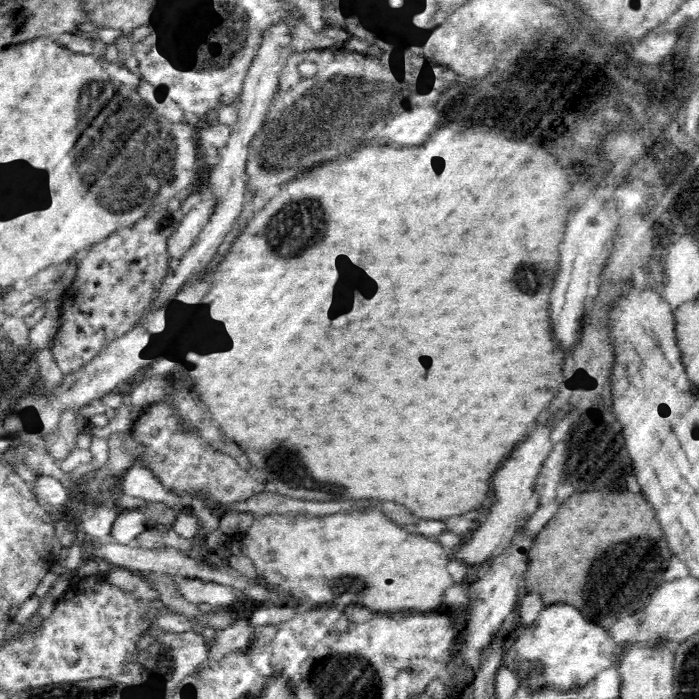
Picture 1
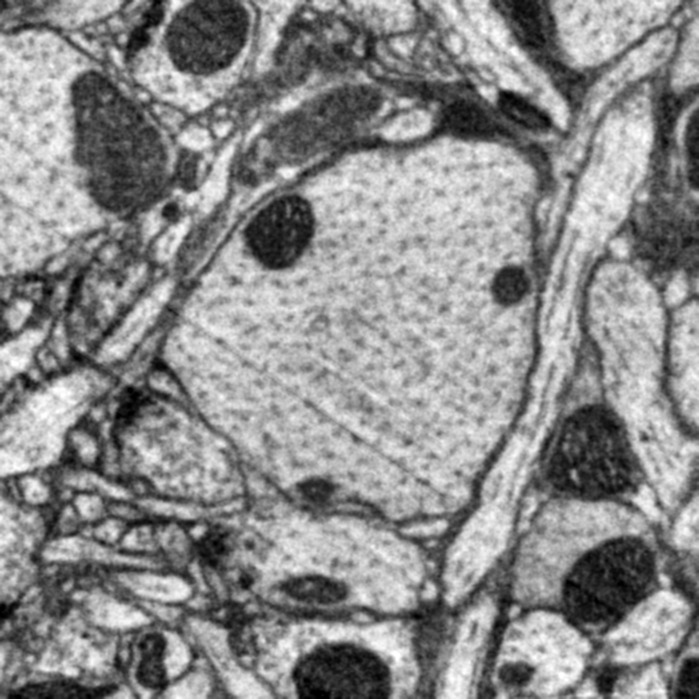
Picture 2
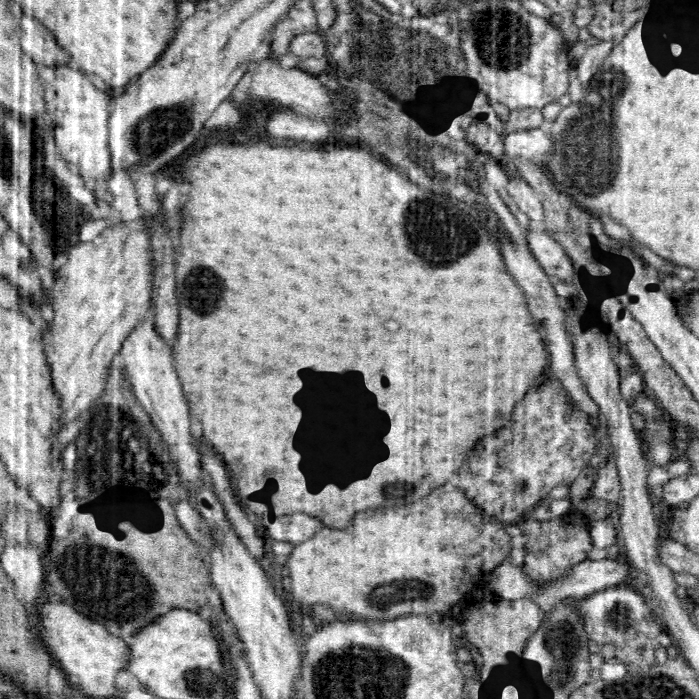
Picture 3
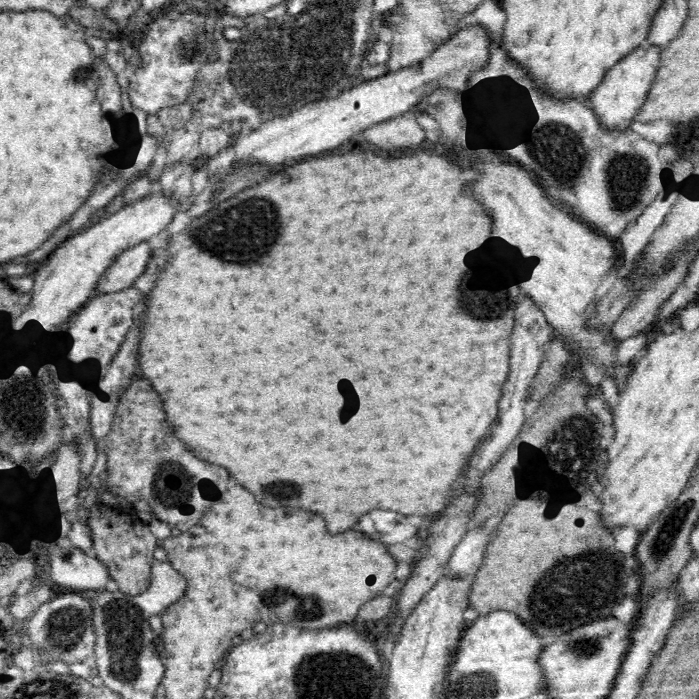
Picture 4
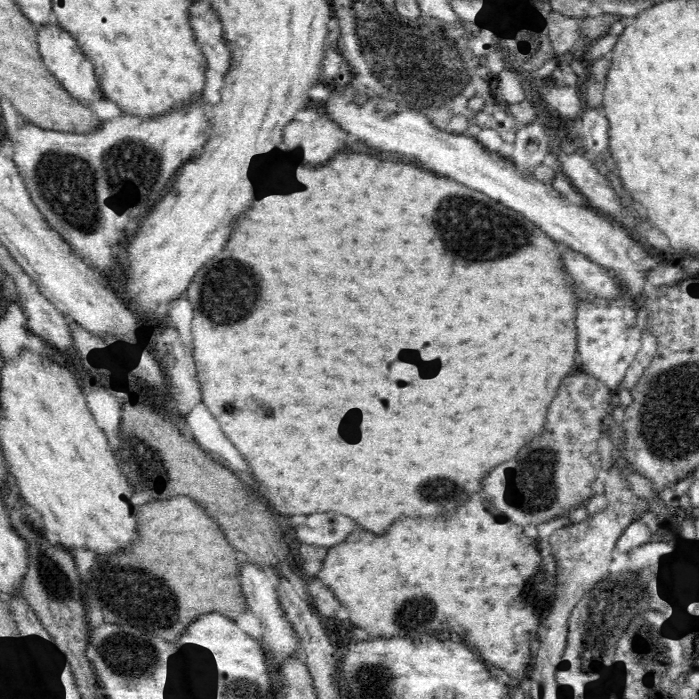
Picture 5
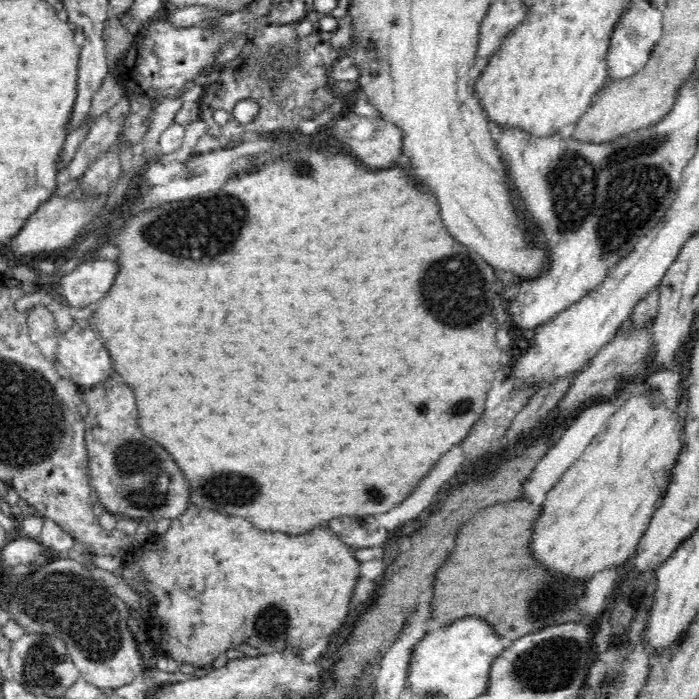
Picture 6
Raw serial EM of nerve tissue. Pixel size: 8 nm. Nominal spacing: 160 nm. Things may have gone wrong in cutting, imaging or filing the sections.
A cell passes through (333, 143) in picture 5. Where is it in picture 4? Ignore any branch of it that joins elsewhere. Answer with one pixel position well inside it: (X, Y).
(401, 131)

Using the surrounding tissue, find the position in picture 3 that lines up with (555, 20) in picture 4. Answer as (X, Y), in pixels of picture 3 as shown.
(143, 20)

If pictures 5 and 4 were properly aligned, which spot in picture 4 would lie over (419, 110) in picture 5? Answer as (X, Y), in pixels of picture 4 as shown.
(279, 110)

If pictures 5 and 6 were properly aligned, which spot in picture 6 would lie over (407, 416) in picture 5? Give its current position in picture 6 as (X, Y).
(291, 416)

